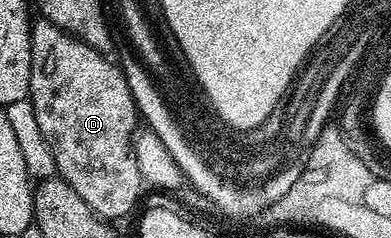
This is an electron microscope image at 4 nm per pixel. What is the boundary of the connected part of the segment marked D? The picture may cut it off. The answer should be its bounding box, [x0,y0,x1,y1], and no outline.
[29,17,143,222]

